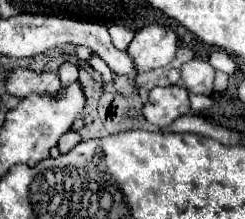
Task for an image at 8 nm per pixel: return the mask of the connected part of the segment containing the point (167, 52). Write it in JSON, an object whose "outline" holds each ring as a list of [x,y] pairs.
{"outline":[[[152,22],[142,26],[128,46],[128,52],[134,58],[138,72],[170,64],[176,56],[176,50],[178,36],[174,28],[164,22]]]}

